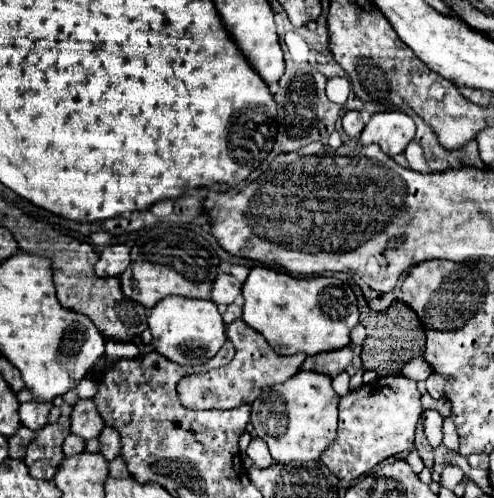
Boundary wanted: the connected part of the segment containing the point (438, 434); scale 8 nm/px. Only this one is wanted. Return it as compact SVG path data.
M424 410L422 414L424 418L424 432L426 432L426 438L428 442L432 444L432 448L438 448L442 444L442 416L436 412L436 410Z

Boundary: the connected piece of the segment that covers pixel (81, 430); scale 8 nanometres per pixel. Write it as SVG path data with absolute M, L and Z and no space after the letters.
M80 400L74 406L72 412L72 434L84 438L84 440L92 440L98 438L98 434L104 428L104 420L100 420L100 414L96 412L96 404L92 404L92 400Z

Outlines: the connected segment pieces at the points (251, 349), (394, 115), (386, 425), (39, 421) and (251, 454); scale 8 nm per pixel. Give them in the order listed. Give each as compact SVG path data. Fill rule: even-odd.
M242 320L228 324L226 336L236 348L234 360L224 368L216 368L210 372L192 374L192 376L182 378L178 382L178 396L180 396L182 406L186 406L190 410L210 410L210 408L228 410L228 408L242 406L242 404L252 404L264 388L270 388L272 384L286 382L288 378L292 378L300 370L302 362L306 360L304 354L296 354L296 356L276 354L268 346L264 336L260 336L260 332L256 332Z
M398 110L372 114L370 122L360 134L360 144L378 144L388 156L404 152L414 138L414 120Z
M382 376L370 384L364 384L358 390L350 390L346 396L340 396L338 412L338 436L332 446L324 450L324 456L320 456L322 464L336 474L342 480L354 480L360 478L362 474L370 472L376 464L382 460L398 454L398 452L412 452L414 450L414 430L416 422L422 414L422 402L420 402L420 392L416 388L416 382L406 378L406 376Z
M32 400L32 402L26 402L26 404L20 404L20 420L26 428L30 430L40 430L46 426L48 422L48 412L52 408L52 402L38 402L38 400Z
M254 438L246 450L246 456L254 462L254 466L258 468L268 468L274 464L270 452L268 452L268 446L260 440L260 438Z

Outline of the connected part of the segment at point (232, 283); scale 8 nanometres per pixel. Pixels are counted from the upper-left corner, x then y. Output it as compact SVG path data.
M220 274L214 282L210 300L216 302L218 306L228 306L236 300L236 296L242 292L242 282L238 282L234 276L230 274Z

